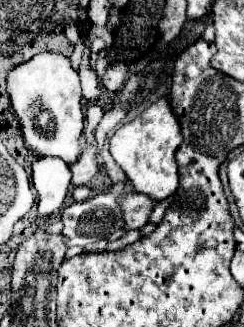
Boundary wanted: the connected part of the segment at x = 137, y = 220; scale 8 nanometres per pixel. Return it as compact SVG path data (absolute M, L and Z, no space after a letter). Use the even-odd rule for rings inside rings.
M129 191L127 195L119 195L117 203L123 213L123 229L125 231L143 227L155 207L155 201L149 201L149 197L143 197L141 193L135 193L135 191Z

